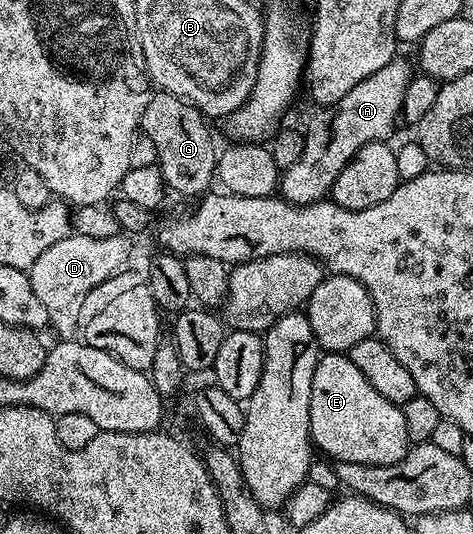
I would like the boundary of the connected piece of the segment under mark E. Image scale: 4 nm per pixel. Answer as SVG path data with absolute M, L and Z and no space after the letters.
M325 353L317 360L317 364L315 365L315 377L311 377L311 417L309 418L309 436L313 439L314 448L316 448L322 456L328 457L333 461L351 461L359 465L395 465L407 452L409 452L411 446L409 434L407 433L407 421L403 421L401 407L398 406L398 404L387 401L387 397L382 397L382 395L372 387L371 381L367 381L367 377L363 377L363 373L359 373L359 369L355 369L355 365L350 361L348 354L345 353Z

